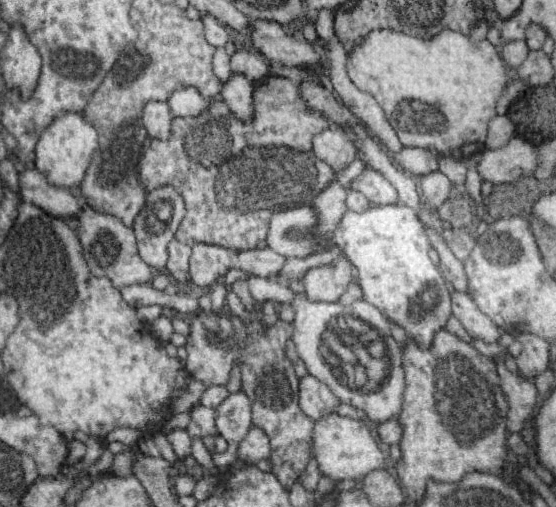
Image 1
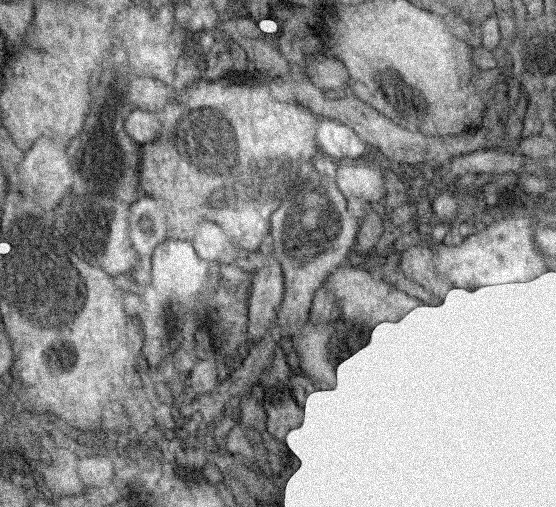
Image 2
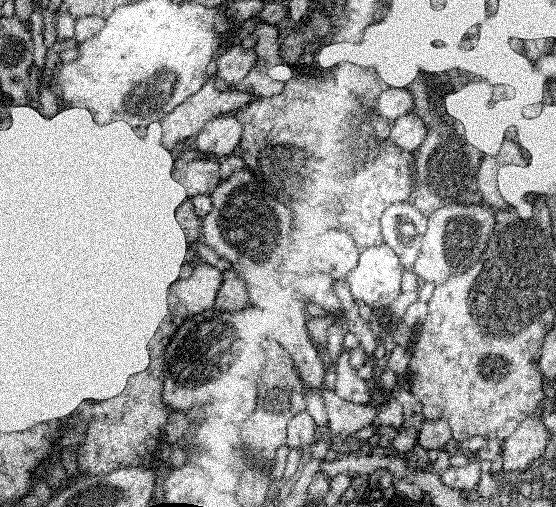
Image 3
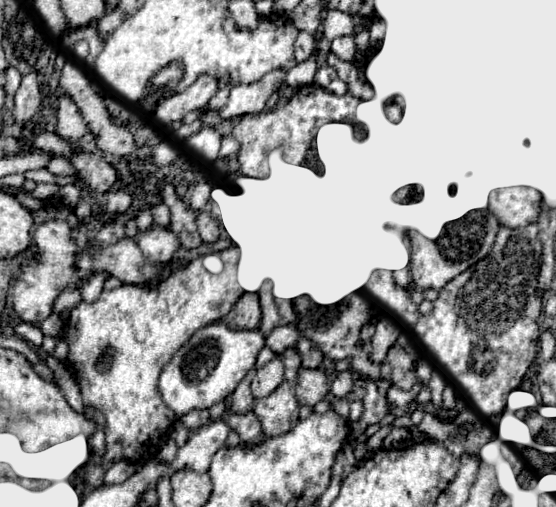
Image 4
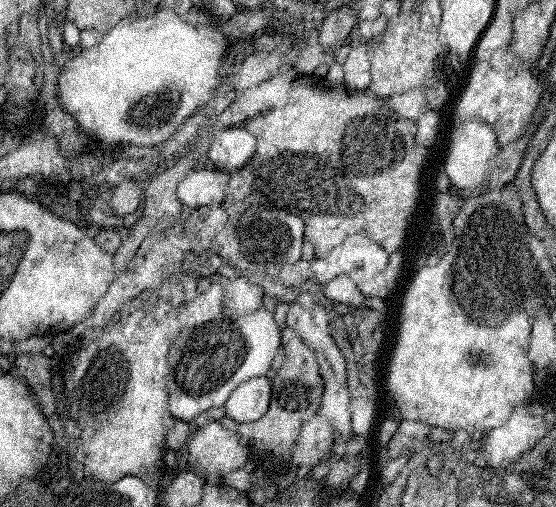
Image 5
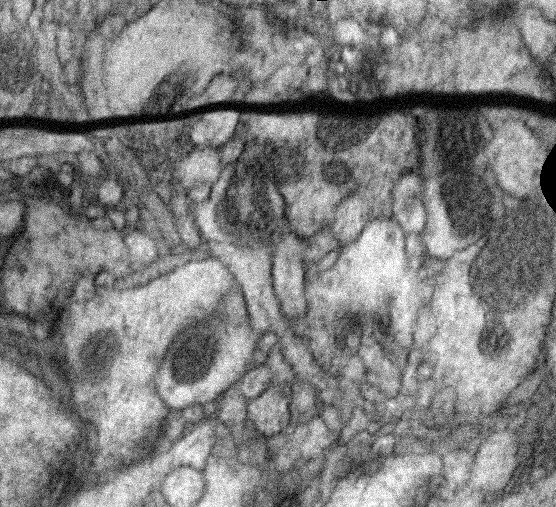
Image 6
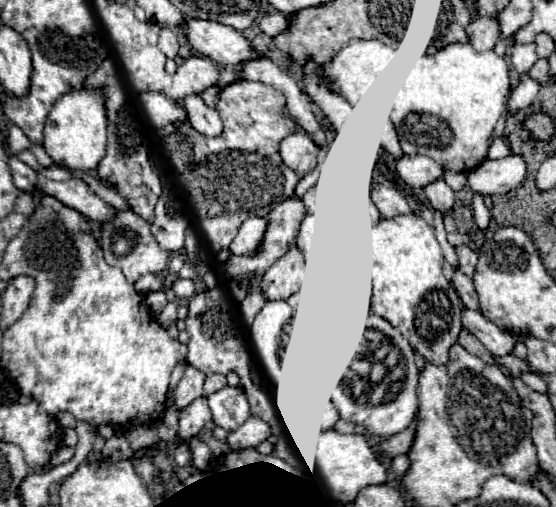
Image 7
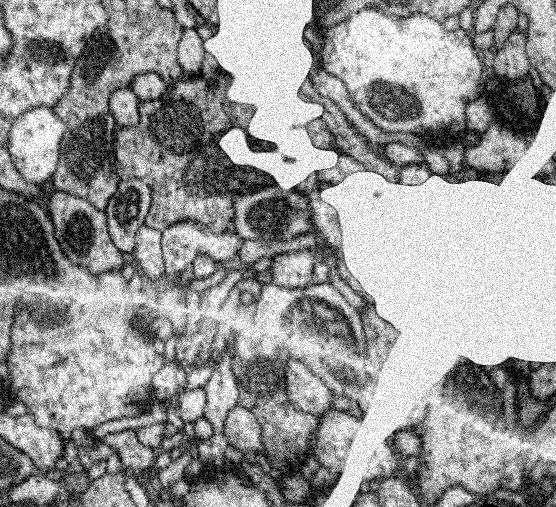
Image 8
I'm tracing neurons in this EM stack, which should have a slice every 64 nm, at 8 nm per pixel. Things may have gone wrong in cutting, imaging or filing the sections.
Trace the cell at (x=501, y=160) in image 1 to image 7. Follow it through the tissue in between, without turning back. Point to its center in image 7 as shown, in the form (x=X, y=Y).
(x=493, y=177)

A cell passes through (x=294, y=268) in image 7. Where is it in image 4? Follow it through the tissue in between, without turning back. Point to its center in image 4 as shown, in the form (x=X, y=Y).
(x=246, y=312)

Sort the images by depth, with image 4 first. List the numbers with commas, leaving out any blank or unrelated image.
4, 6, 2, 3, 5, 8, 1, 7

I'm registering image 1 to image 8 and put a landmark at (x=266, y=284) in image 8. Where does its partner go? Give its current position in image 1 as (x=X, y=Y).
(x=302, y=303)

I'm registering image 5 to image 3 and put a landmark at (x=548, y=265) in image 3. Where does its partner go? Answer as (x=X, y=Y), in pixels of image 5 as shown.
(x=526, y=252)

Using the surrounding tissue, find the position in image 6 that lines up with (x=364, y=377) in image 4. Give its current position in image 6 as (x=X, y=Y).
(x=351, y=385)

